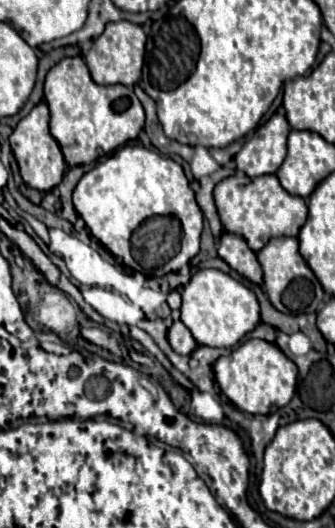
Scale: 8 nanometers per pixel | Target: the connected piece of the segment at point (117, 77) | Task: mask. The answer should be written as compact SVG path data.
M130 21L108 23L106 31L98 39L94 39L88 55L84 57L94 83L98 85L122 83L122 85L132 87L140 79L140 73L142 73L144 45L146 45L146 33L142 31L140 25L134 25Z

